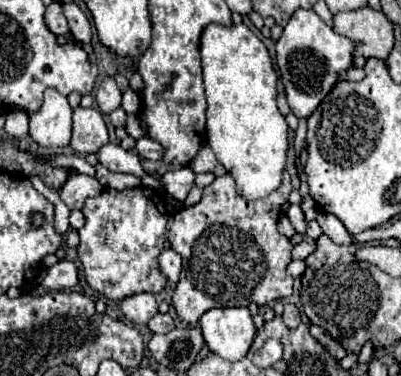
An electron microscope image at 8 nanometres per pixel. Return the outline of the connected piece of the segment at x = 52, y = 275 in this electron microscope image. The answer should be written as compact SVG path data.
M61 260L55 266L47 268L43 286L47 290L69 290L77 284L77 266L73 262Z

